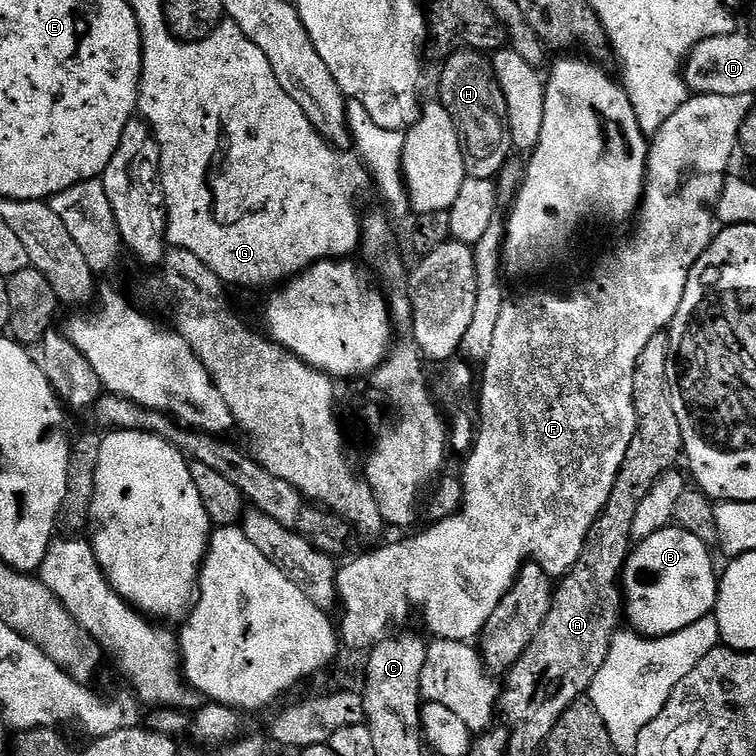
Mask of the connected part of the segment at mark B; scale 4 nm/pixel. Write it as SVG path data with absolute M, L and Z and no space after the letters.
M675 526L658 530L650 538L639 541L628 554L622 577L622 596L626 601L626 620L640 635L646 637L669 636L686 626L694 626L698 618L709 615L716 606L718 568L712 565L709 545L704 544L694 534Z

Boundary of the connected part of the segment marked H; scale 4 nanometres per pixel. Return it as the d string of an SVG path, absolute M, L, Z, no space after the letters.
M461 48L447 57L444 69L440 72L439 103L454 118L454 126L460 129L460 149L464 155L464 171L474 178L487 180L499 177L505 164L509 163L510 154L513 155L512 130L508 122L508 103L502 94L502 86L496 81L496 69L493 61L483 52L474 48Z

